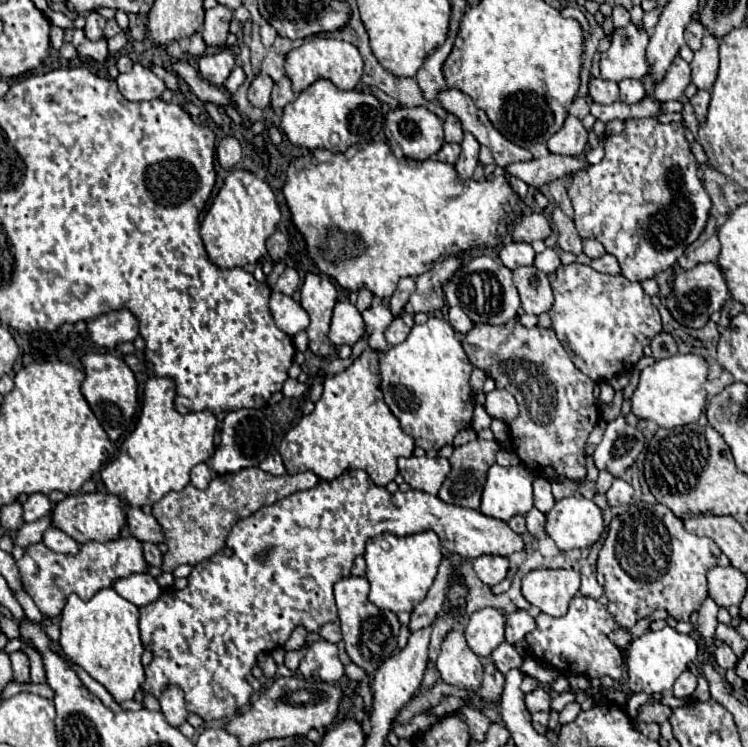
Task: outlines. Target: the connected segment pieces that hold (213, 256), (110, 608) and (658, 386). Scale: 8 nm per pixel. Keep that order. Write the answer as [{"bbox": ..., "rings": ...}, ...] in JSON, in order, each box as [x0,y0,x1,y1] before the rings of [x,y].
[{"bbox":[202,170,280,268],"rings":[[[232,170],[202,220],[202,240],[210,260],[220,268],[234,268],[258,262],[266,256],[266,240],[280,222],[280,208],[272,188],[248,170]]]},{"bbox":[60,588,146,702],"rings":[[[114,588],[96,592],[88,602],[80,600],[76,594],[70,594],[60,614],[62,650],[72,662],[76,662],[94,680],[98,680],[116,702],[132,700],[146,678],[142,666],[144,644],[138,632],[138,618],[140,610],[122,598]]]},{"bbox":[632,352,708,428],"rings":[[[678,352],[670,358],[658,360],[656,364],[642,370],[638,388],[632,396],[632,412],[638,418],[654,420],[662,428],[692,424],[700,418],[706,406],[706,396],[708,396],[704,390],[706,376],[708,376],[708,364],[698,354]]]}]

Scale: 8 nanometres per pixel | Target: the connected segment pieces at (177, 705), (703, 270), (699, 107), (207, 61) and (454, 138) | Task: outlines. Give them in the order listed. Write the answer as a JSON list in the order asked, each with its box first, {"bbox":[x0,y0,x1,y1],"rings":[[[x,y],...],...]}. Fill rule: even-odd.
[{"bbox":[160,684,188,726],"rings":[[[172,684],[168,686],[162,694],[160,694],[160,708],[162,708],[162,714],[166,718],[166,722],[170,726],[180,726],[186,716],[188,716],[188,710],[186,710],[186,702],[184,702],[184,692],[180,686]]]},{"bbox":[668,262,728,328],"rings":[[[702,262],[702,264],[694,266],[692,270],[684,270],[676,276],[674,290],[672,290],[674,300],[668,302],[668,308],[680,324],[690,326],[690,328],[702,328],[710,320],[712,312],[718,312],[722,308],[726,296],[728,296],[728,288],[726,288],[726,280],[724,280],[718,264]]]},{"bbox":[690,90,710,124],"rings":[[[698,90],[698,94],[694,98],[690,98],[690,104],[694,108],[694,116],[696,116],[698,124],[704,124],[706,122],[708,102],[710,102],[710,92],[708,90]]]},{"bbox":[200,50,234,86],"rings":[[[226,50],[200,58],[200,76],[214,86],[222,86],[234,68],[234,56]]]},{"bbox":[444,114,462,142],"rings":[[[452,114],[446,116],[444,134],[446,134],[446,142],[462,142],[462,126],[456,116],[452,116]]]}]

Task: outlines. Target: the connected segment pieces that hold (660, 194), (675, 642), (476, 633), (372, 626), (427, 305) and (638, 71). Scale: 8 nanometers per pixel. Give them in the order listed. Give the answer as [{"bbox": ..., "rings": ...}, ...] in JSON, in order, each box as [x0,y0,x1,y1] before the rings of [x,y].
[{"bbox":[568,118,712,282],"rings":[[[638,118],[638,120],[626,120],[624,122],[624,130],[616,136],[606,136],[604,138],[604,158],[600,160],[600,164],[596,166],[590,166],[590,168],[584,168],[580,172],[576,172],[574,180],[572,180],[572,186],[568,188],[568,196],[572,200],[572,206],[574,206],[574,224],[576,224],[576,230],[580,234],[582,240],[586,238],[594,238],[600,242],[608,254],[615,256],[622,270],[622,275],[626,276],[628,280],[632,282],[644,282],[648,278],[654,278],[658,272],[664,272],[666,268],[670,268],[682,254],[684,250],[698,240],[698,236],[702,234],[702,230],[706,228],[706,222],[708,222],[708,216],[710,216],[710,208],[712,208],[712,200],[708,198],[704,186],[702,186],[702,180],[698,178],[698,162],[694,158],[694,154],[690,152],[690,146],[684,138],[684,132],[682,132],[682,124],[680,122],[670,122],[670,124],[662,124],[658,118]]]},{"bbox":[626,626,700,694],"rings":[[[664,626],[662,630],[648,630],[630,646],[630,656],[626,660],[630,690],[646,694],[662,694],[672,690],[676,678],[698,658],[698,652],[700,644],[690,634],[680,634],[670,626]]]},{"bbox":[466,608,506,658],"rings":[[[482,608],[470,616],[466,626],[466,642],[474,654],[488,658],[496,646],[504,642],[506,616],[496,608]]]},{"bbox":[334,576,400,676],"rings":[[[350,576],[334,584],[334,598],[338,606],[342,636],[346,644],[346,652],[354,664],[364,668],[368,676],[372,676],[384,660],[388,660],[398,650],[398,634],[400,622],[398,616],[390,610],[382,610],[368,600],[368,580],[362,576]]]},{"bbox":[404,258,462,314],"rings":[[[450,258],[434,264],[434,268],[416,278],[416,292],[410,296],[404,312],[408,314],[432,314],[444,306],[442,284],[448,282],[452,272],[462,264],[462,258]]]},{"bbox":[600,22,650,82],"rings":[[[630,22],[624,28],[616,28],[612,34],[612,44],[600,58],[600,76],[604,80],[620,82],[624,78],[642,80],[650,74],[650,64],[646,60],[648,32]]]}]

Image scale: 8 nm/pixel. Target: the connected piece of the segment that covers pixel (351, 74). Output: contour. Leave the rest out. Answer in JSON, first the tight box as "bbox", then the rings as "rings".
{"bbox":[286,36,364,94],"rings":[[[316,36],[310,42],[304,42],[294,52],[290,52],[290,56],[286,56],[286,74],[290,76],[292,88],[296,94],[320,78],[332,80],[338,90],[354,90],[362,78],[362,70],[364,70],[364,60],[362,60],[358,48],[348,42],[336,40],[336,38]]]}

